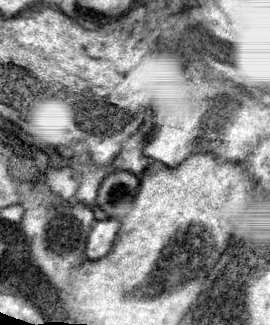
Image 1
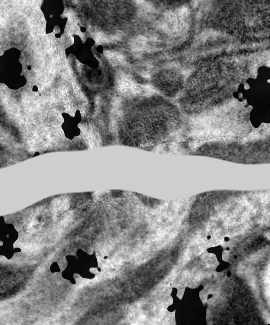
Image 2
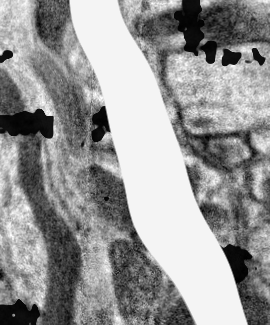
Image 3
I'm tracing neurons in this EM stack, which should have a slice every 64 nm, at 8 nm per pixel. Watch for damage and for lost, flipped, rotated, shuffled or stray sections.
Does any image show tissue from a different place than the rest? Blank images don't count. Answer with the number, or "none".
none

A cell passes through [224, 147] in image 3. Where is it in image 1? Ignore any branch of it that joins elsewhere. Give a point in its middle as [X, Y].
[114, 195]

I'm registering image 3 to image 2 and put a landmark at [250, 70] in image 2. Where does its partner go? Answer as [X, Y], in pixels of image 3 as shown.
[131, 315]

